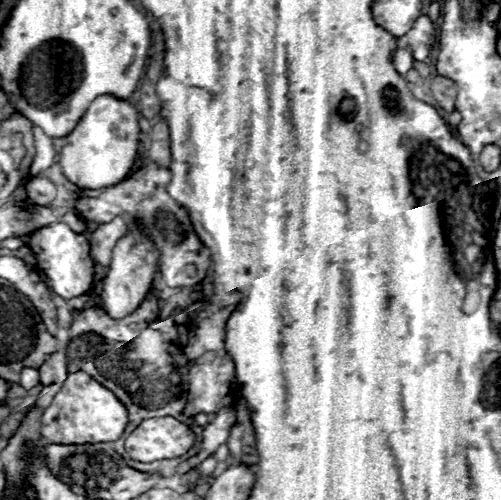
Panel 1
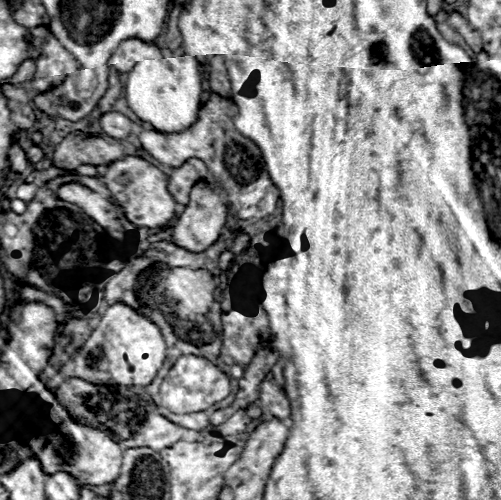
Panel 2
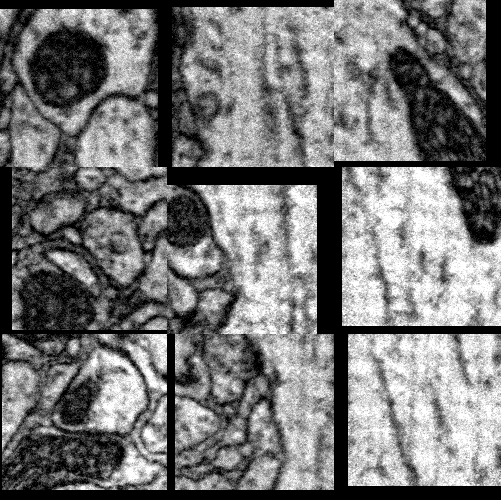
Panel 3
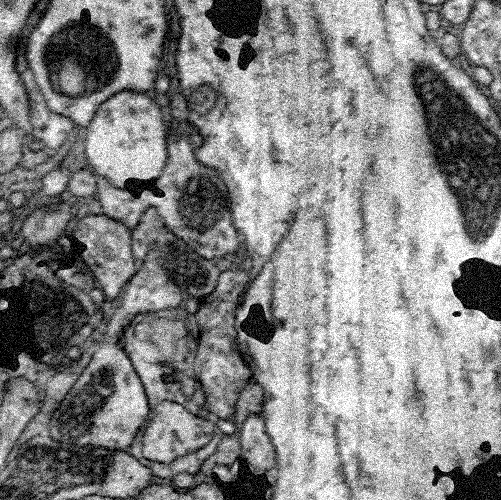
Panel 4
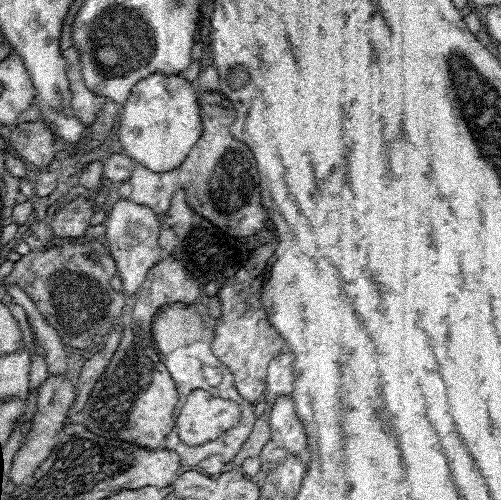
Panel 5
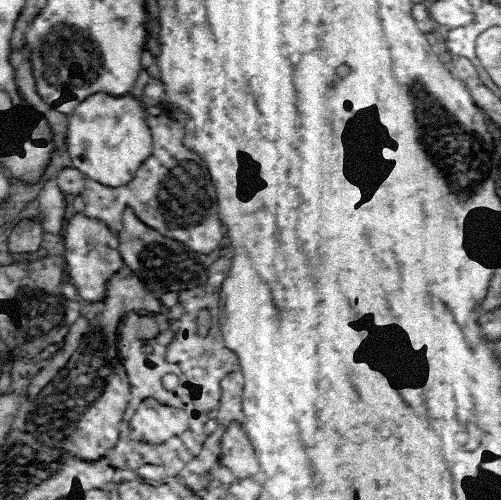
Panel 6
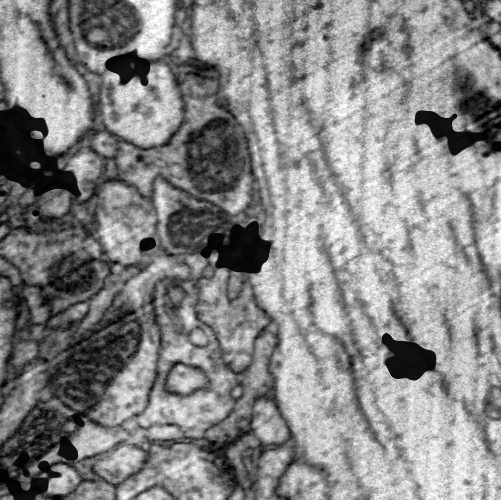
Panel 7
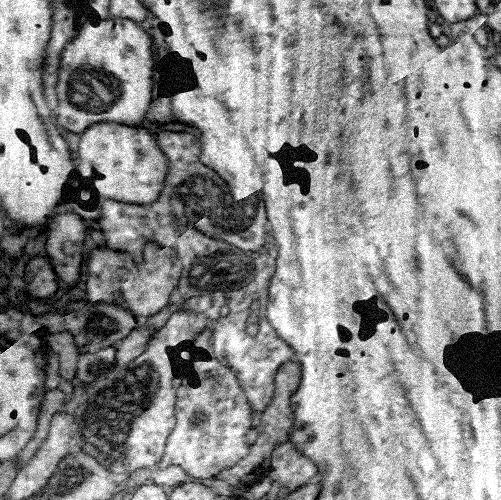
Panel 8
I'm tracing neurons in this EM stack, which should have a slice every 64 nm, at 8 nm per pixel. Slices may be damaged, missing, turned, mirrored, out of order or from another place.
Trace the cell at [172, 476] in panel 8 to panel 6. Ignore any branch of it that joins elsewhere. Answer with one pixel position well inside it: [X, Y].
[156, 474]

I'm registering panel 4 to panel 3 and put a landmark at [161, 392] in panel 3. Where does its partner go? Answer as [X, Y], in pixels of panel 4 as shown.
[159, 403]

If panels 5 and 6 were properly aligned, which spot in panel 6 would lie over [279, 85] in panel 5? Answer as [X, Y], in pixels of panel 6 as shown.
[227, 98]

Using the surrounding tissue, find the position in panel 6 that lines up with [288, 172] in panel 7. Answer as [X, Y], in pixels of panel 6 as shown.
[258, 209]

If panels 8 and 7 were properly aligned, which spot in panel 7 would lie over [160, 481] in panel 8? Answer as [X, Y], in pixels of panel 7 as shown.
[145, 436]

